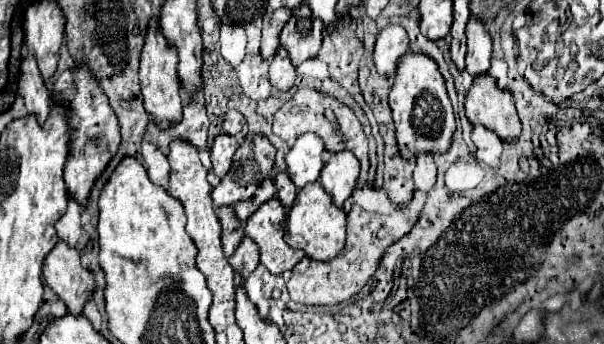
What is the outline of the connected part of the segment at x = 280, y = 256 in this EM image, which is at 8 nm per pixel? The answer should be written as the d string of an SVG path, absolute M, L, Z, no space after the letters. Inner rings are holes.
M272 197L268 203L258 207L258 211L246 221L246 235L260 247L260 263L272 273L280 275L306 255L300 249L292 249L284 241L284 223L286 211L278 197Z

